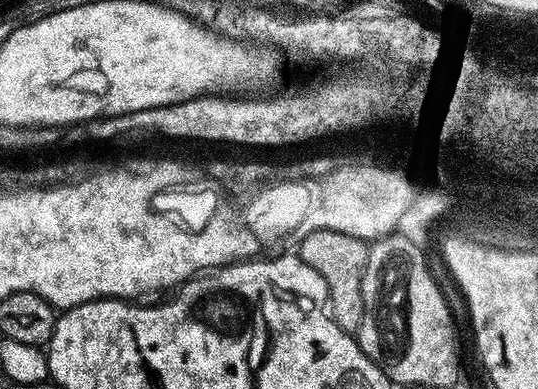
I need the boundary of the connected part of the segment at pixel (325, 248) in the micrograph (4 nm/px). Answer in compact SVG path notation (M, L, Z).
M331 230L312 232L308 236L304 236L304 240L296 247L297 257L302 258L304 264L308 264L308 268L312 268L312 272L320 272L320 276L328 288L330 316L342 330L361 331L364 320L362 281L369 251L370 246L363 239Z

